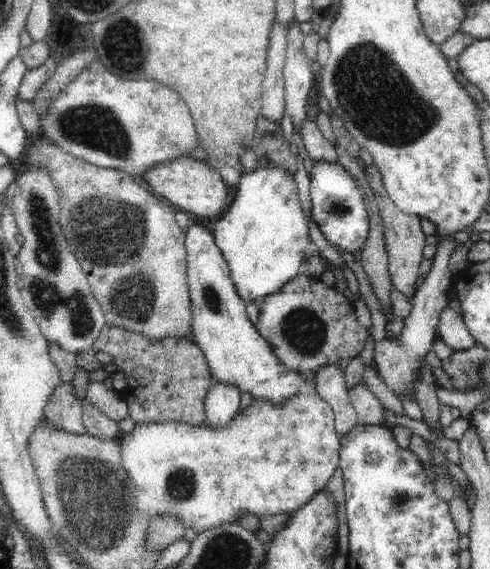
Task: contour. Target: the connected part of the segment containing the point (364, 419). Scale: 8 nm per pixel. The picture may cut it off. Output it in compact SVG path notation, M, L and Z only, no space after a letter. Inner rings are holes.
M364 381L357 383L348 390L348 396L356 411L359 424L379 426L382 422L384 407L381 402L369 391Z

